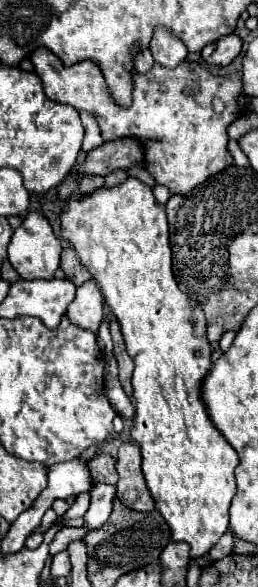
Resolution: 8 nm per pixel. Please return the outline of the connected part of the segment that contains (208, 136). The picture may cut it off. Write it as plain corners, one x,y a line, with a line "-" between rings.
44,47
32,51
30,61
44,83
48,99
70,105
76,111
92,113
102,129
102,135
110,135
106,139
112,139
112,135
114,139
140,137
146,147
146,169
152,173
156,183
166,185
172,195
190,193
198,183
204,183
210,175
232,163
226,149
226,127
238,117
236,97
242,95
242,79
238,75
218,77
200,63
190,61
184,61
176,69
154,65
148,73
134,75
132,107
120,109
112,101
96,63
80,61
68,69
56,55
50,53
50,49

